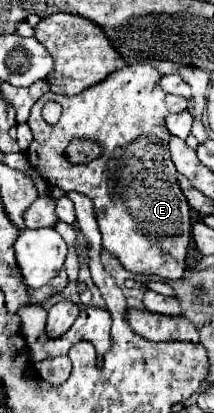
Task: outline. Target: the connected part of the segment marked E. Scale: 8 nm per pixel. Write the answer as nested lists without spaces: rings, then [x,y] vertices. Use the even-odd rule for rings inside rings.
[[[135,64],[109,74],[103,82],[77,96],[43,94],[35,102],[27,122],[33,130],[27,160],[47,184],[91,198],[103,234],[103,248],[113,254],[125,270],[177,280],[185,270],[191,238],[191,208],[177,182],[177,170],[169,154],[171,134],[165,126],[165,116],[183,112],[189,100],[157,88],[157,78],[159,72],[153,66]],[[49,100],[63,106],[57,124],[47,124],[41,116]],[[77,136],[95,140],[103,154],[89,164],[71,164],[65,156],[65,148]]]

